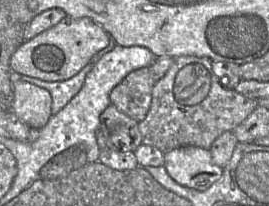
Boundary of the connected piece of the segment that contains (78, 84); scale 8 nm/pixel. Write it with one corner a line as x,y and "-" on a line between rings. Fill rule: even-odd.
110,35
108,45
96,53
90,61
72,78
65,81
43,81
30,76
22,76
21,80
46,89
52,98
51,115
57,114
81,89
86,75
95,63
118,45

